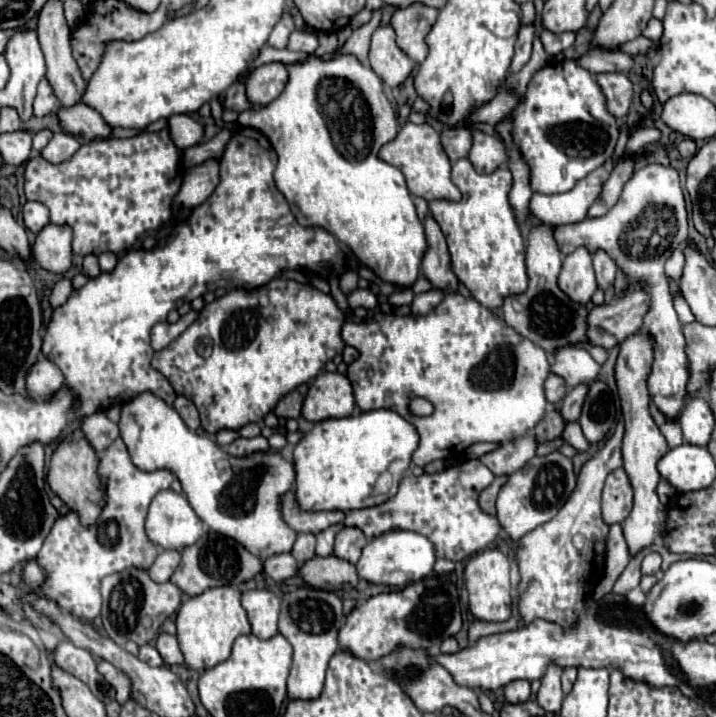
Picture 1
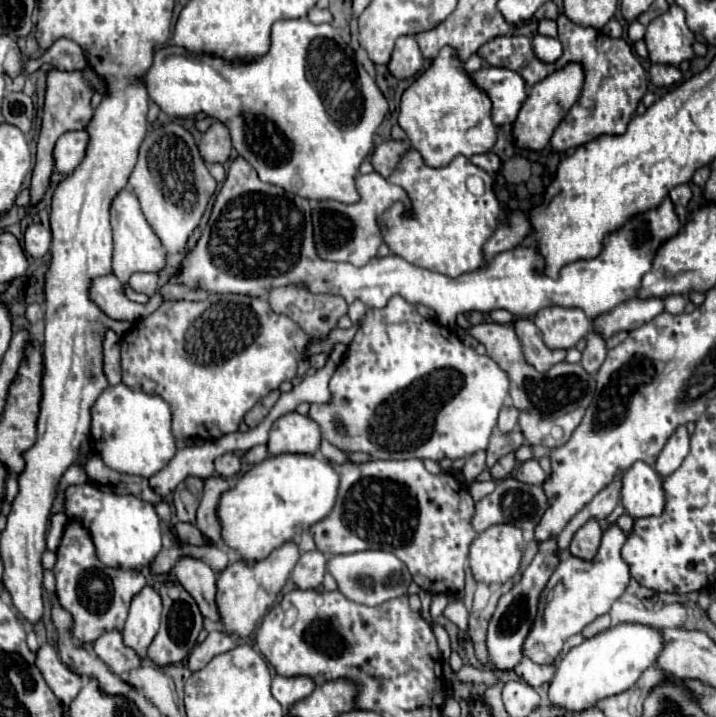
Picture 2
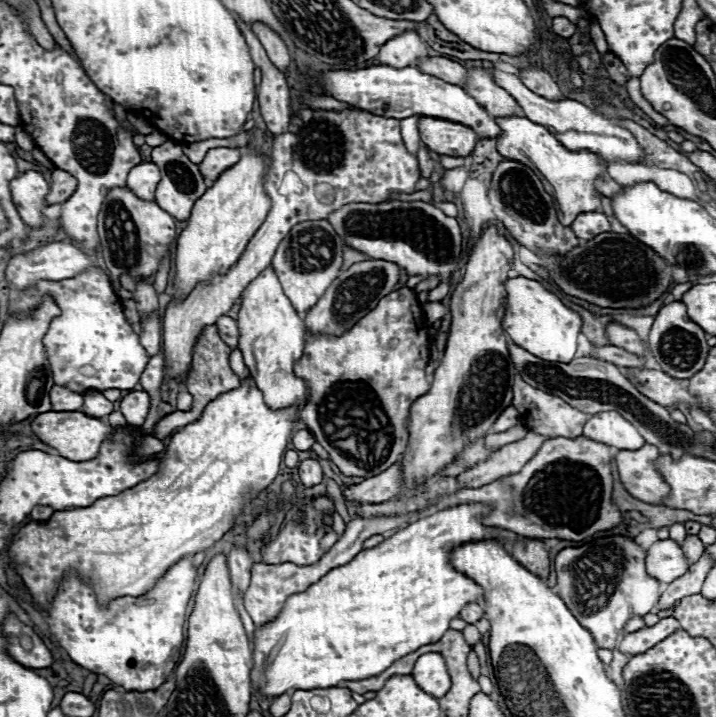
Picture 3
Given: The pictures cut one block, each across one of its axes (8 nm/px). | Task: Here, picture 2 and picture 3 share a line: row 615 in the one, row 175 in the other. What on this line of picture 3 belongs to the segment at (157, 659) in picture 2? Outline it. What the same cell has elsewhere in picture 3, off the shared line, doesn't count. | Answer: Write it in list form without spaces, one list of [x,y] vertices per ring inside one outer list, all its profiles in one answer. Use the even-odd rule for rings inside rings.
[[[168,140],[164,142],[162,146],[156,146],[152,150],[152,162],[160,168],[162,172],[162,180],[156,188],[156,204],[168,212],[174,220],[178,222],[186,222],[190,218],[190,210],[194,206],[194,202],[206,192],[206,184],[204,184],[204,178],[202,174],[198,172],[198,164],[192,164],[184,152],[182,152],[182,146]]]

